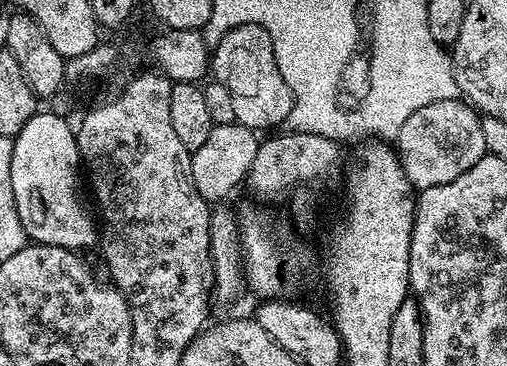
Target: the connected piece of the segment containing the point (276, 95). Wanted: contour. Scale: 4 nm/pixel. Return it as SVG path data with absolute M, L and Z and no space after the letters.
M245 24L245 25L233 26L230 29L228 29L226 33L224 33L222 37L220 37L214 43L214 46L209 58L209 70L210 70L210 73L212 74L212 77L214 78L214 81L217 81L223 84L225 88L228 89L229 96L232 97L232 107L233 107L234 118L235 118L235 121L239 123L239 125L243 127L249 127L250 130L254 130L256 132L262 132L262 130L265 128L269 128L268 130L271 130L271 129L280 127L277 125L279 125L283 121L285 121L284 123L286 123L290 119L289 114L291 113L292 115L294 113L295 105L294 105L294 98L292 96L292 92L290 88L285 84L284 77L281 76L280 69L277 66L276 54L273 52L273 44L269 37L269 32L266 32L265 28L263 28L261 25Z

